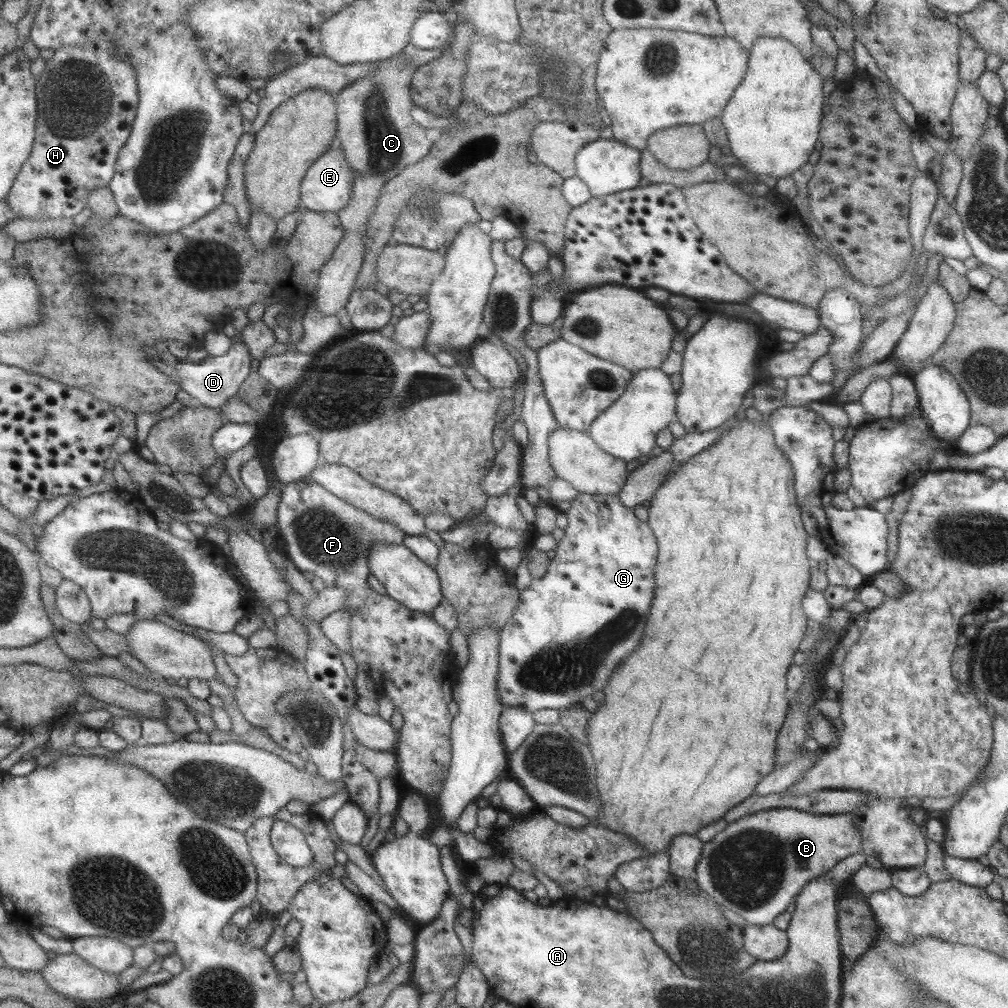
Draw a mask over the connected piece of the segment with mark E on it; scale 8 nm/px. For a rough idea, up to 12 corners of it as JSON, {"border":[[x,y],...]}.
{"border":[[339,141],[308,166],[300,204],[337,213],[354,179]]}

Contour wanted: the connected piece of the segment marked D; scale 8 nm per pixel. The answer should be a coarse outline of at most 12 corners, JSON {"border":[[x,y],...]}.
{"border":[[239,340],[223,356],[177,362],[180,387],[219,410],[249,374]]}

